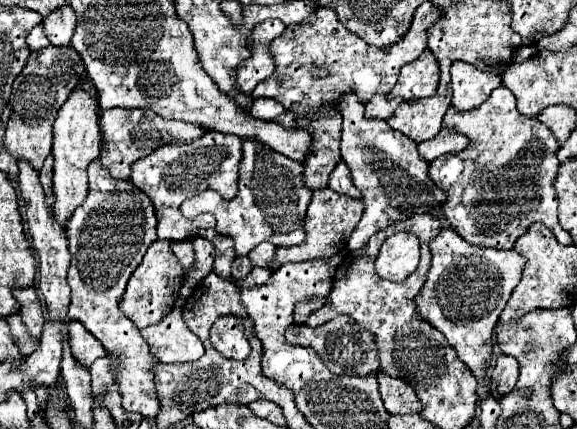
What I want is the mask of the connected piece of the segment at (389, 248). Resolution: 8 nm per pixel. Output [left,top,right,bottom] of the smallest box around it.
[376,232,420,280]

